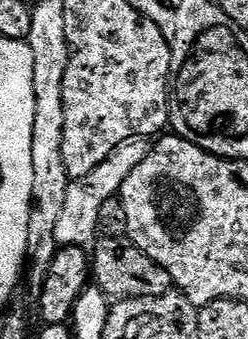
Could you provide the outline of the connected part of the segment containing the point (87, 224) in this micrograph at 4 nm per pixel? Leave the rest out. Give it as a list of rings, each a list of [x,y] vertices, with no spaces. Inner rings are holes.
[[[145,137],[123,141],[123,145],[116,147],[107,157],[107,161],[91,169],[87,177],[79,177],[70,182],[67,189],[67,201],[63,201],[59,221],[55,224],[55,237],[61,247],[85,247],[98,238],[99,209],[102,208],[103,201],[120,192],[123,181],[127,181],[131,169],[135,169],[135,165],[139,165],[139,161],[147,157],[150,146],[150,140]]]

